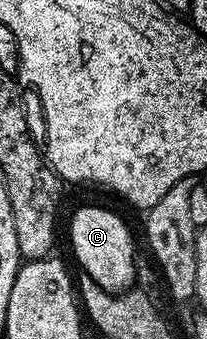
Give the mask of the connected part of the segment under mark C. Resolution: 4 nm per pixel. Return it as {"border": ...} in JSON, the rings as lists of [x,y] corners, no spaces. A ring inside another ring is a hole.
{"border":[[[105,207],[79,208],[69,219],[69,243],[73,246],[78,268],[89,274],[103,290],[118,293],[134,286],[137,273],[133,235],[115,212]]]}

